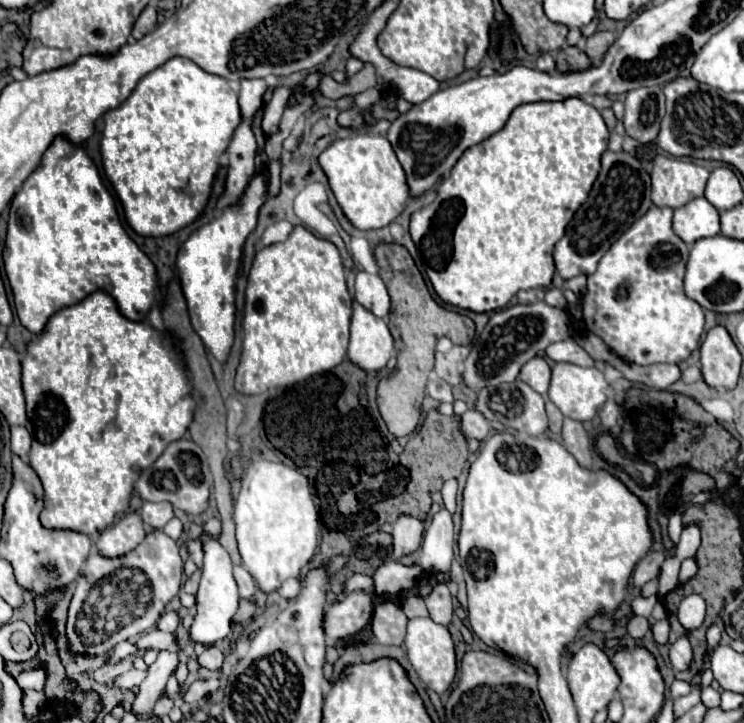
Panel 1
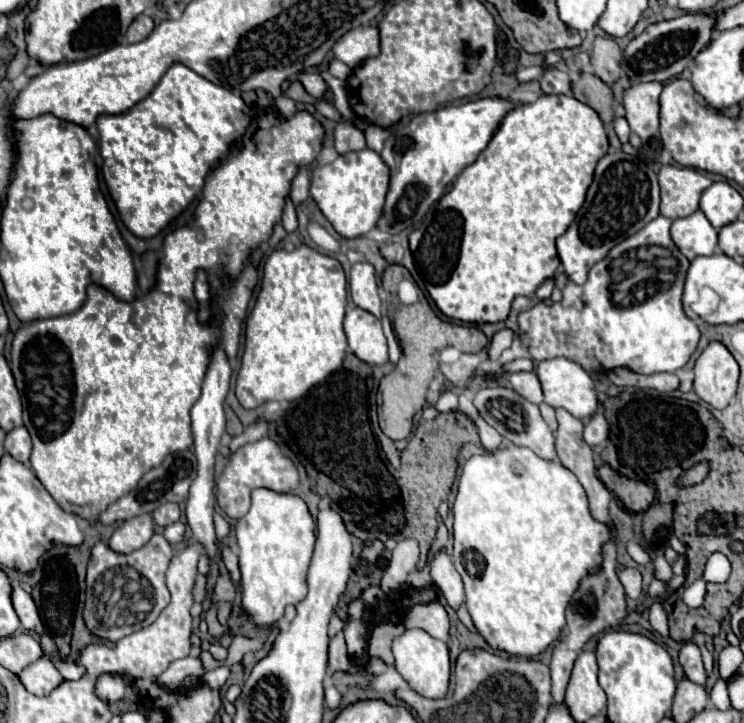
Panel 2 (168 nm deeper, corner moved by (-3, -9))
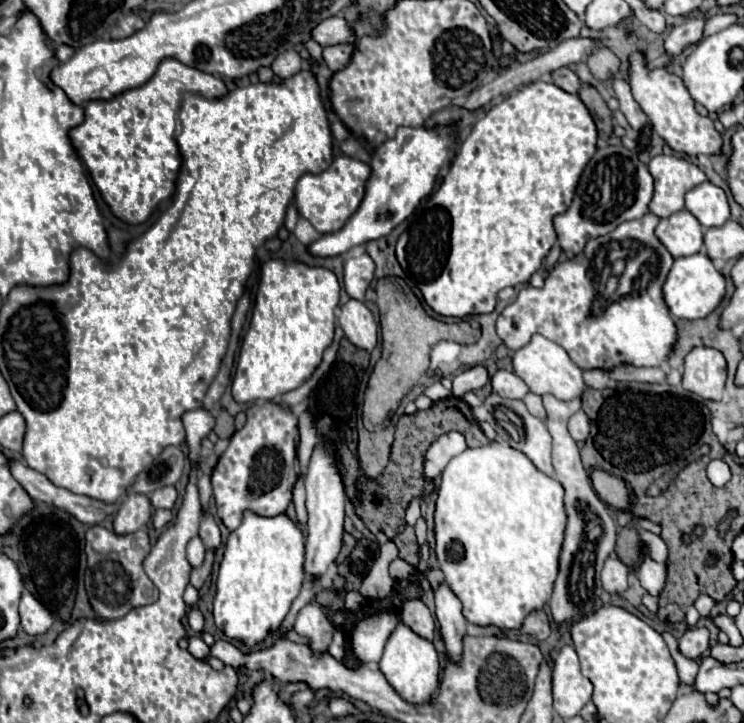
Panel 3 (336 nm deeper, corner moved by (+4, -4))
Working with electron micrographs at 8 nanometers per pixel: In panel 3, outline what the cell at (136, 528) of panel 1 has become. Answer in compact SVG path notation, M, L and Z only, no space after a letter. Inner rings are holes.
M127 492L115 514L113 528L117 534L131 534L141 530L151 518L151 502L147 494Z

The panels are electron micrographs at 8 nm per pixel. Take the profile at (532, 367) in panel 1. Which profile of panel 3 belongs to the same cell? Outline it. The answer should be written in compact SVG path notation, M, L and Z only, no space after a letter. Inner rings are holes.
M497 370L491 376L491 392L501 394L503 398L523 398L529 392L529 388L515 372Z

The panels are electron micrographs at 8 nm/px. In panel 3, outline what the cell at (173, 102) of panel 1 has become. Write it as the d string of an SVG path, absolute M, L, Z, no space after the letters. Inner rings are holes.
M165 58L153 78L143 86L125 90L111 100L91 100L85 106L83 124L69 130L69 140L87 166L103 200L113 214L127 224L145 222L155 206L175 190L181 168L175 124L183 92L219 98L227 94L227 88L223 80L213 74L185 66L175 58Z

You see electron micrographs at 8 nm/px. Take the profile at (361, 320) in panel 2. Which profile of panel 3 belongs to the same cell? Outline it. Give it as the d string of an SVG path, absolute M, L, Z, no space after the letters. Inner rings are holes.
M349 300L347 304L343 304L341 314L337 318L337 324L343 328L343 332L351 344L365 348L369 352L375 348L377 324L375 324L371 310L363 302Z

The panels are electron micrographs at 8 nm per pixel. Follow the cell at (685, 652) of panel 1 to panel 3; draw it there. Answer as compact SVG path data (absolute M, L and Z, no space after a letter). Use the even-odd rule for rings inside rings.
M695 626L689 628L681 638L679 638L679 650L687 656L697 660L705 650L709 648L709 630Z

